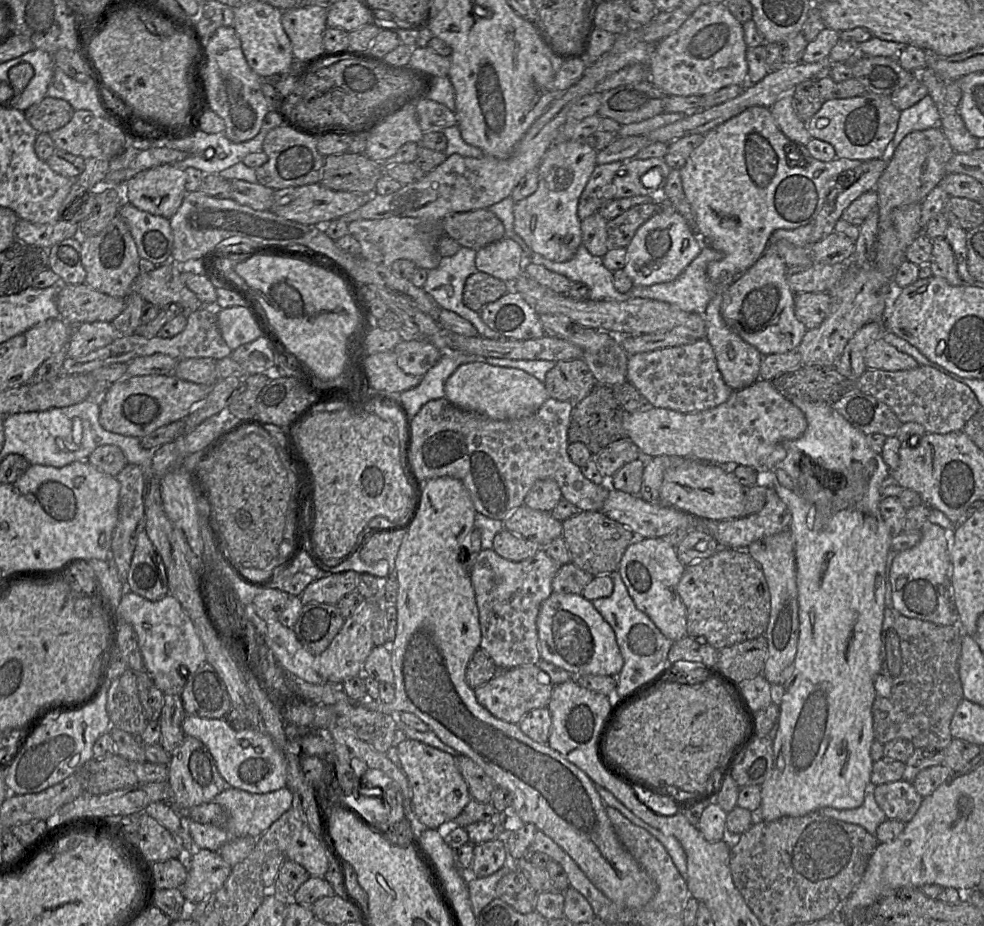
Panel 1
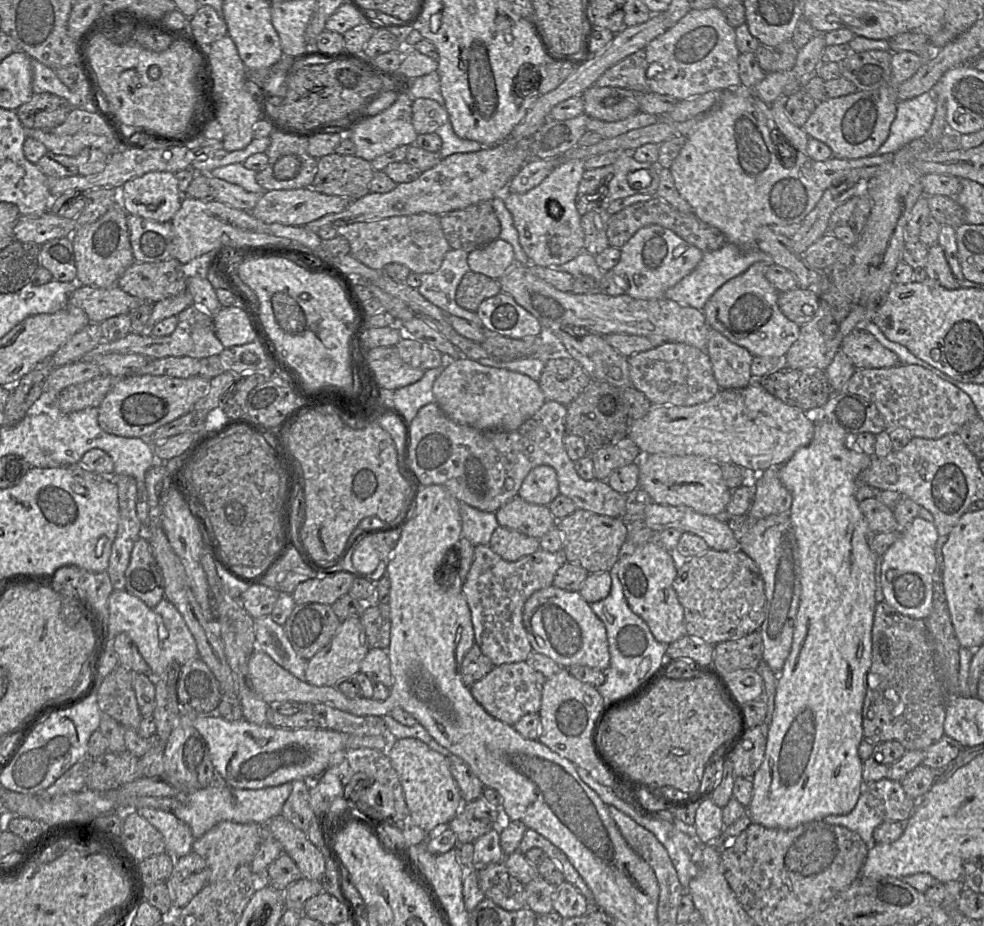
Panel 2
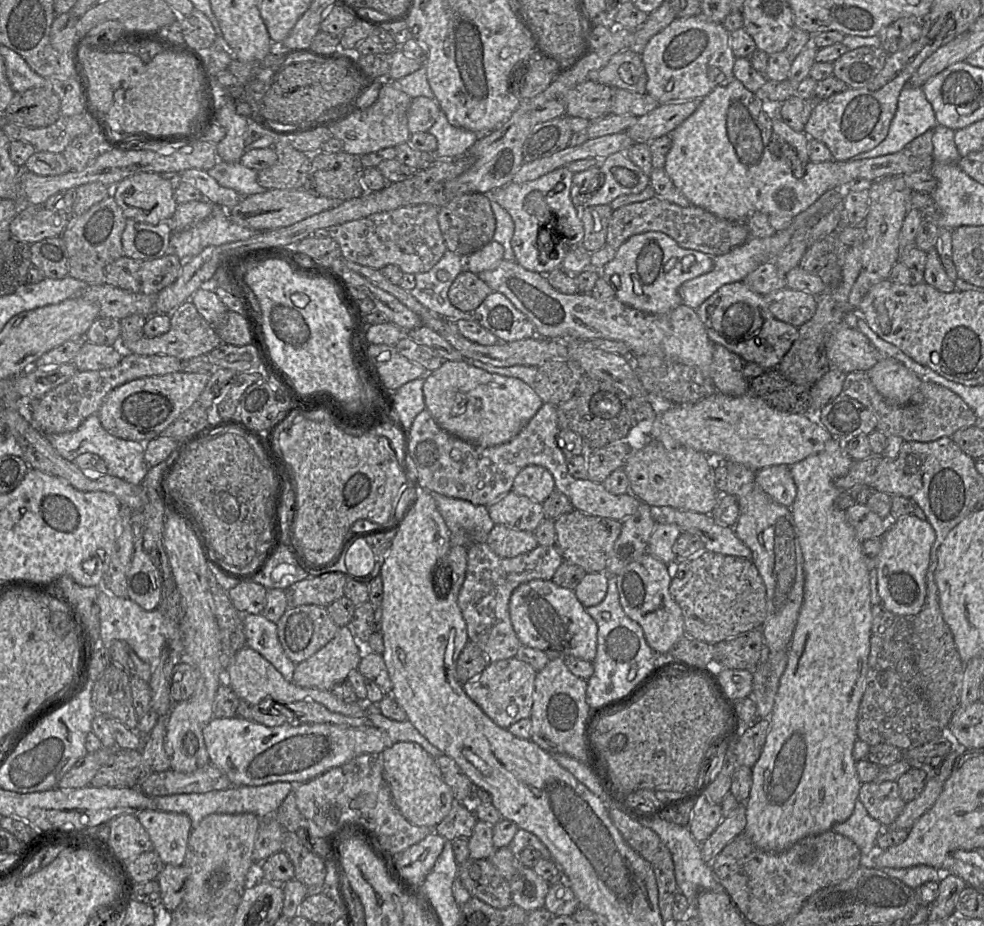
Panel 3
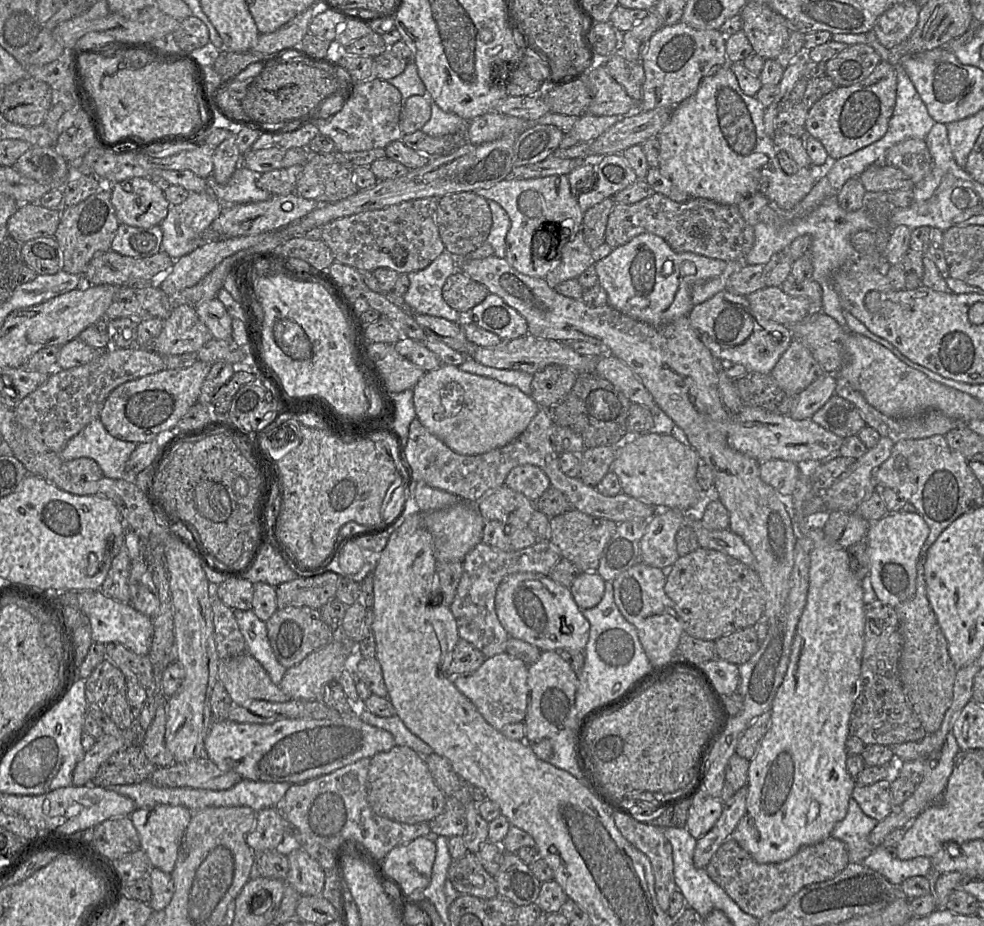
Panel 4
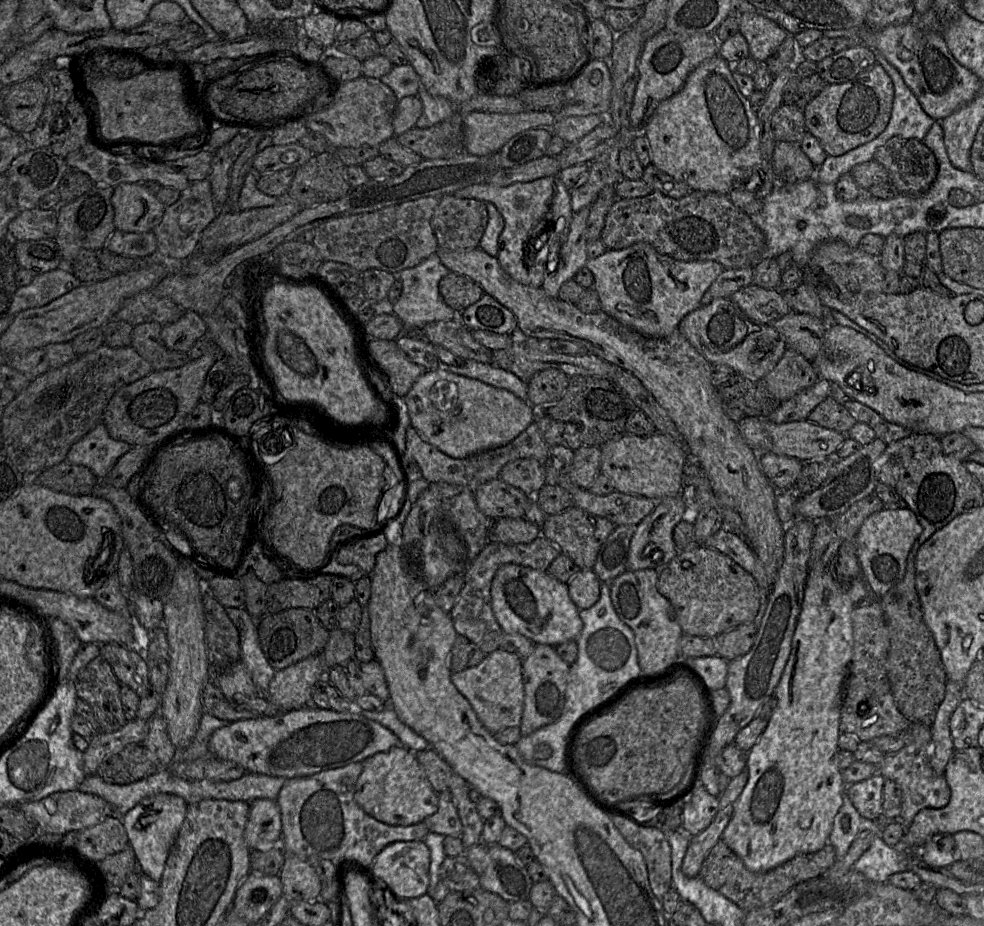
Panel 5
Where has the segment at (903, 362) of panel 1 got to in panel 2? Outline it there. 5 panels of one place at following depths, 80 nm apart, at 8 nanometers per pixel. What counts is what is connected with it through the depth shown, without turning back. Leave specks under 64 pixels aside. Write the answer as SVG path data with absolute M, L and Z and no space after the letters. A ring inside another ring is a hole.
M862 328L844 337L840 350L850 358L856 369L877 369L899 364L899 358L894 352Z

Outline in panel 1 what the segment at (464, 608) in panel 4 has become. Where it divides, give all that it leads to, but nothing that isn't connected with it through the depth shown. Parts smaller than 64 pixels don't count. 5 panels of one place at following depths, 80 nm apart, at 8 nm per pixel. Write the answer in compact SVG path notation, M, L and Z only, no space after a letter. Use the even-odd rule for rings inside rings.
M541 548L533 557L520 562L507 560L499 556L493 549L482 549L478 553L470 572L470 578L479 610L482 634L480 648L488 653L499 670L511 669L520 665L537 665L541 659L537 617L541 604L553 592L552 581L561 566Z

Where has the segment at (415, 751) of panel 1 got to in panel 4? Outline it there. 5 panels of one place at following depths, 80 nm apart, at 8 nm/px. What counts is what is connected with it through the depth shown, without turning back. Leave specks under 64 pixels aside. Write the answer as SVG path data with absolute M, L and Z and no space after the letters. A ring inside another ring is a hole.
M394 746L388 752L380 752L371 758L367 778L367 800L375 814L392 821L418 824L429 823L445 808L447 796L439 789L423 756L406 746Z

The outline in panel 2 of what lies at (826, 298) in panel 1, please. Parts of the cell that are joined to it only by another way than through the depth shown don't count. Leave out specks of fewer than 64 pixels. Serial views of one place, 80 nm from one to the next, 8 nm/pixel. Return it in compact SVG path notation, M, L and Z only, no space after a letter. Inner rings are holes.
M796 288L779 292L777 303L783 315L801 327L816 315L819 308L819 294L814 289Z

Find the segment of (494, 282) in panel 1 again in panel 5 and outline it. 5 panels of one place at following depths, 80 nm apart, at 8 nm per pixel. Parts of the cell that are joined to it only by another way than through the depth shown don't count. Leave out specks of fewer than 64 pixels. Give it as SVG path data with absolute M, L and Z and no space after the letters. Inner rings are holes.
M451 271L440 280L438 289L444 302L457 313L461 313L484 295L477 283Z

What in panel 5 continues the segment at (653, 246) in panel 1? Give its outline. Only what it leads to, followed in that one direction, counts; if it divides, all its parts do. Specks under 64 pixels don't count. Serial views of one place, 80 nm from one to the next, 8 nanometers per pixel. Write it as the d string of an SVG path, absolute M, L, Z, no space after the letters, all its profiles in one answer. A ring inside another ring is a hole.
M638 242L620 250L607 250L596 258L588 258L585 267L594 276L593 288L600 299L600 310L640 334L653 338L669 336L686 315L701 307L703 294L725 270L718 262L711 260L693 262L675 260L658 253L645 242Z

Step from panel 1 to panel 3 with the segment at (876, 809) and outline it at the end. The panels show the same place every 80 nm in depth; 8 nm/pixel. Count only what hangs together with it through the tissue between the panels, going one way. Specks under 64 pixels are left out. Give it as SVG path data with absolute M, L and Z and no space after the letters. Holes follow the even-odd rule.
M859 798L855 801L851 815L831 828L834 832L851 839L869 863L871 857L880 851L876 849L876 838L883 829L884 826L869 815Z

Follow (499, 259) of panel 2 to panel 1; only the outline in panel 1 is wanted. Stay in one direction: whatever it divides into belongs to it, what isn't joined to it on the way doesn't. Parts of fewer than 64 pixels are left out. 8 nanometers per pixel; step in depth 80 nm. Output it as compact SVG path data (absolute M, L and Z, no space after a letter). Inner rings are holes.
M503 238L476 250L475 266L508 285L524 272L524 254L514 240Z

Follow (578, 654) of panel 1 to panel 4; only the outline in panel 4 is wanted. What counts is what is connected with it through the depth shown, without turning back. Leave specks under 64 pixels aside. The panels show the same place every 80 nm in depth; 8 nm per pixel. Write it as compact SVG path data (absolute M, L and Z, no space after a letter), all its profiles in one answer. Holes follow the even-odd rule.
M516 573L499 585L495 597L496 613L510 637L528 642L543 651L584 651L590 623L576 604L568 587L537 573Z

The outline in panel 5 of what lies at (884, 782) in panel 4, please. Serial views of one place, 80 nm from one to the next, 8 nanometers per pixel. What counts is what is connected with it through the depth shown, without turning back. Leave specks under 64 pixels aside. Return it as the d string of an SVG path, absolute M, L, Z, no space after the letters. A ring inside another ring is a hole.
M876 773L846 787L846 794L863 817L871 820L883 817L882 792L884 782L885 778L880 773Z

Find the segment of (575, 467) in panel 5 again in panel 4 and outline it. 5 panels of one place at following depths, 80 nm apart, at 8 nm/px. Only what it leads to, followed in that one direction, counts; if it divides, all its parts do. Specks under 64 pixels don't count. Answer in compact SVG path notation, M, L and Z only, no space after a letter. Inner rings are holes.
M599 446L586 448L579 455L580 472L578 478L587 485L595 487L610 471L617 457L618 446Z

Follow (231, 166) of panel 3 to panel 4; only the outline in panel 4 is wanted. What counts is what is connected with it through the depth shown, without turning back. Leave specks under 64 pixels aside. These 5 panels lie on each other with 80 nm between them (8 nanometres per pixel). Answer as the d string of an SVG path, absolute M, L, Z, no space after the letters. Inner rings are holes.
M240 165L225 185L218 184L212 175L206 178L207 192L189 192L187 199L178 205L170 205L167 216L159 224L162 229L162 251L176 260L187 255L207 240L207 229L220 215L225 205L266 201L272 194L258 188L256 181L260 173Z

